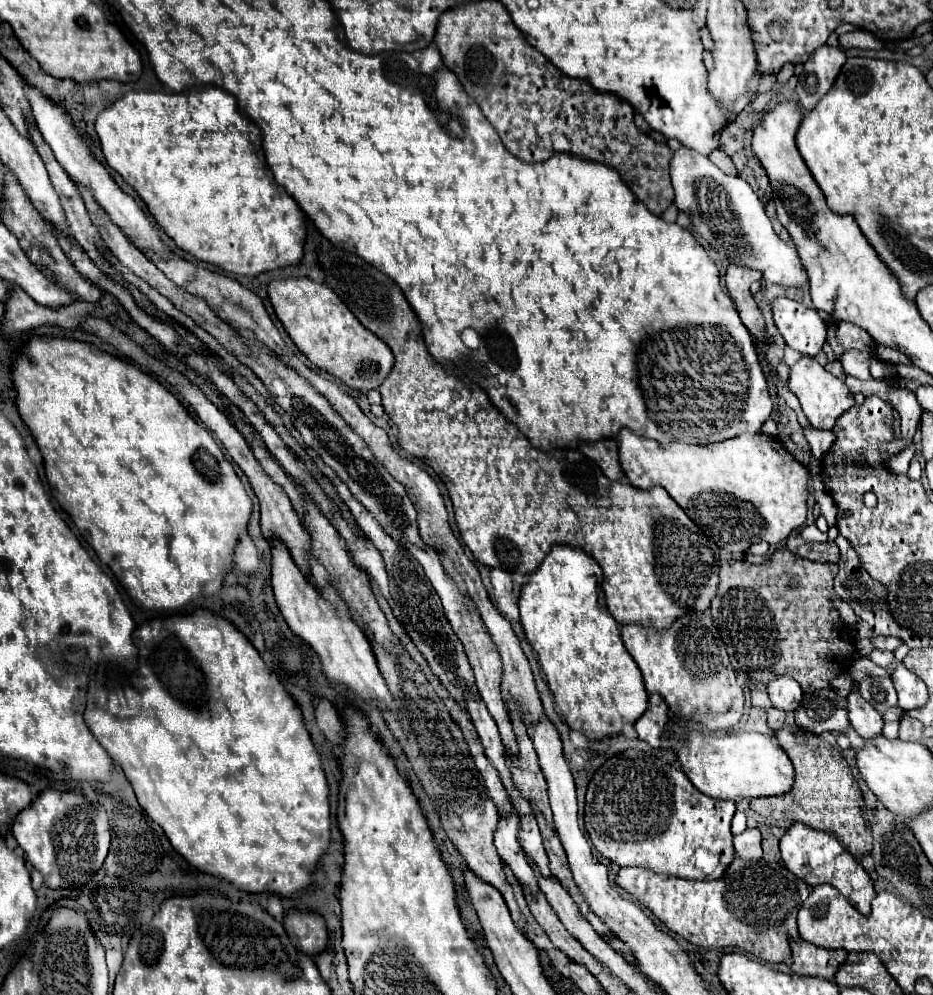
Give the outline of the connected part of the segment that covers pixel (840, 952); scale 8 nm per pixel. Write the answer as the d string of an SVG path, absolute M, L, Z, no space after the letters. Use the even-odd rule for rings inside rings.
M790 941L792 947L792 971L798 975L812 975L834 979L834 973L846 961L846 949L824 949L808 941Z

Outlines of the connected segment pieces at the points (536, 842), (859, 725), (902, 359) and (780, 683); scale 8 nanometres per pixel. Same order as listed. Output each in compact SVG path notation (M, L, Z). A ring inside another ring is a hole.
M526 827L522 829L520 833L520 843L522 843L522 849L526 851L528 857L532 857L534 865L538 867L538 871L542 873L542 877L552 877L550 869L548 869L548 855L544 851L544 845L542 845L542 837L540 837L540 829L536 827Z
M852 691L846 697L846 711L848 711L850 725L858 731L860 737L868 739L882 733L882 725L884 725L882 715L868 701L864 701L860 693Z
M878 345L878 351L874 351L878 359L886 361L886 363L908 363L908 357L900 351L894 351L894 349L886 349L882 345Z
M778 675L768 683L768 695L776 709L794 711L802 701L802 689L798 681L788 675Z

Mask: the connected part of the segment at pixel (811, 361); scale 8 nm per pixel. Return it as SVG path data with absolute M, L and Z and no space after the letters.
M804 355L800 361L796 361L790 367L790 375L788 375L788 387L790 391L800 399L800 407L804 411L804 415L808 417L810 425L816 429L824 429L824 431L832 431L836 419L854 405L854 397L850 393L850 389L844 385L842 379L838 379L836 375L828 373L814 357Z

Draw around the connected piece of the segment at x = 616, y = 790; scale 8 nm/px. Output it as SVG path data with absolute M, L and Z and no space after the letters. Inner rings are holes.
M626 749L594 773L586 793L584 825L598 853L620 867L636 865L682 879L712 881L722 877L734 859L730 831L734 811L734 801L700 793L670 763L638 749Z

